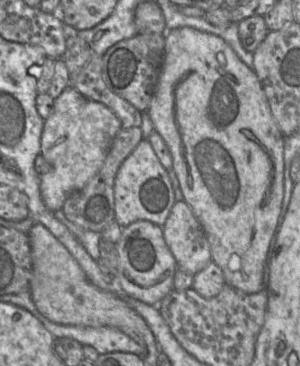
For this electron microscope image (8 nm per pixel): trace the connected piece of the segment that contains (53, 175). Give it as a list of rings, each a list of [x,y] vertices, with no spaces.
[[[71,86],[54,99],[53,110],[44,120],[41,135],[46,172],[40,176],[40,190],[50,211],[62,209],[67,197],[83,188],[97,174],[120,128],[121,122],[111,109],[85,97]]]

